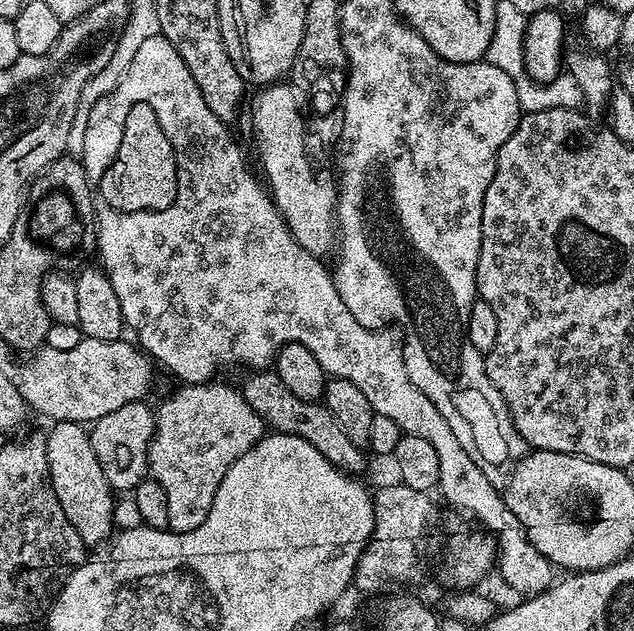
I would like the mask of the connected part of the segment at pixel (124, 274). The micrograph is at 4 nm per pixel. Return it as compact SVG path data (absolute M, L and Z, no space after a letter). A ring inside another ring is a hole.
M155 36L154 38L146 38L146 42L142 42L142 47L138 49L138 54L134 54L134 62L130 62L130 66L126 66L126 70L122 74L122 78L109 96L103 96L100 101L92 105L92 109L88 112L88 121L86 122L86 134L84 135L84 148L92 148L92 144L96 144L96 136L98 136L98 120L100 116L108 110L108 104L112 104L112 114L118 116L126 114L128 106L132 106L134 102L148 102L152 104L152 116L162 132L162 128L166 130L166 134L172 138L168 140L170 144L180 144L180 146L172 146L174 152L182 154L182 160L196 160L196 166L174 166L174 194L172 194L172 202L166 204L168 210L160 212L160 214L138 214L132 218L134 226L132 230L104 230L104 236L96 236L96 246L98 249L99 263L110 278L110 286L114 286L114 294L118 294L118 306L122 306L122 314L124 315L124 323L129 329L136 331L135 339L138 341L139 347L157 365L160 364L164 368L169 368L174 375L184 384L207 384L213 379L212 376L219 368L236 368L241 364L242 367L248 368L244 370L264 370L275 361L276 355L282 350L282 346L286 346L290 342L298 342L302 346L306 346L306 350L310 350L310 354L314 354L314 358L318 358L318 362L322 362L325 373L329 377L337 380L345 380L346 382L354 382L354 386L358 386L358 390L362 390L362 394L366 394L366 402L370 402L373 413L377 416L385 416L391 418L401 433L409 436L417 436L418 438L426 438L426 442L430 442L430 446L434 446L435 453L438 454L438 492L441 492L454 507L460 512L469 512L474 519L477 520L481 529L487 530L496 538L496 550L498 553L498 572L500 568L500 576L513 588L516 592L521 592L521 597L537 596L540 592L545 592L547 588L552 587L554 583L554 566L548 561L536 547L529 542L526 534L522 530L522 526L518 522L518 518L514 518L514 514L510 514L510 506L506 506L501 489L492 485L492 480L485 469L480 468L474 462L474 458L470 458L470 454L466 454L466 450L462 450L462 446L455 436L454 430L450 430L450 425L446 422L446 418L442 418L442 414L438 414L438 406L434 406L434 402L430 402L430 398L426 398L426 394L422 394L422 390L418 390L418 386L414 386L410 382L410 374L406 374L406 362L404 361L404 334L399 327L389 326L386 328L367 328L362 326L362 322L358 322L358 318L354 318L354 314L350 314L350 310L346 310L346 302L342 302L342 294L338 294L336 289L336 281L333 273L324 269L324 262L317 256L307 252L302 246L298 246L296 239L292 237L292 232L286 226L286 222L280 217L280 212L276 209L271 195L266 191L265 185L259 179L252 177L250 169L244 165L244 156L240 153L238 145L232 141L229 125L223 124L216 115L210 110L210 106L206 106L206 102L202 98L202 90L198 90L198 82L194 82L194 74L190 74L190 70L186 66L186 62L182 62L182 54L178 54L178 50L174 50L174 46L170 46L170 42L164 36Z

